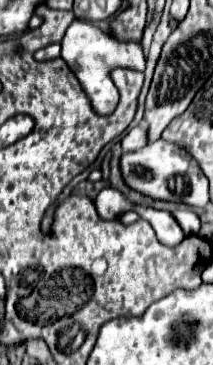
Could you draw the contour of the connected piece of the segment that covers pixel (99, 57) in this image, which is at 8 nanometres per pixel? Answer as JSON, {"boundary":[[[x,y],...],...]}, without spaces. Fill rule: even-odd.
{"boundary":[[[74,20],[68,26],[68,30],[62,38],[62,58],[74,70],[76,78],[82,82],[94,110],[98,114],[110,114],[118,104],[118,90],[110,82],[110,70],[116,68],[116,66],[124,66],[124,68],[144,72],[145,56],[142,54],[142,46],[132,44],[132,42],[118,42],[110,34],[102,32],[100,28],[96,28],[92,24],[86,24],[86,22],[82,24],[82,22],[84,20]]]}

